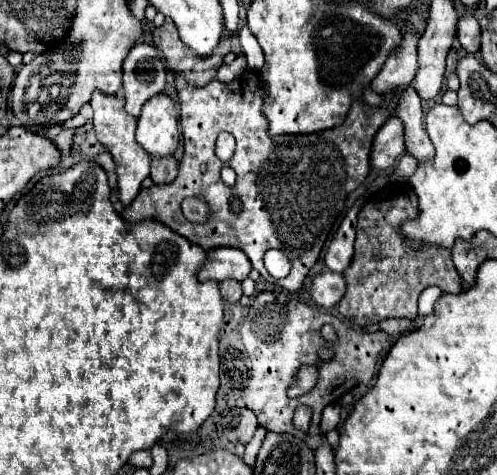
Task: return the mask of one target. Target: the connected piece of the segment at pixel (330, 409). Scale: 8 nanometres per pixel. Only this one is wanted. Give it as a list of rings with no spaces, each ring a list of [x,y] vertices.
[[[329,404],[323,410],[323,418],[321,418],[321,430],[329,432],[336,429],[340,424],[340,405]]]

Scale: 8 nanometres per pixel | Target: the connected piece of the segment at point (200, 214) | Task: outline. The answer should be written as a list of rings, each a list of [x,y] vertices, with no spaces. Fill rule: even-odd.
[[[187,198],[183,200],[181,210],[183,216],[185,216],[189,222],[201,224],[201,222],[209,220],[209,206],[207,206],[205,200],[201,198]]]

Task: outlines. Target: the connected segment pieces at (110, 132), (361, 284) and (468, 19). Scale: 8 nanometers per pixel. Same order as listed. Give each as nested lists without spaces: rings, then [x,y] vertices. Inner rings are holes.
[[[93,92],[91,98],[91,106],[95,110],[95,132],[97,132],[97,140],[111,152],[115,164],[117,164],[117,180],[119,180],[119,200],[129,206],[133,202],[133,198],[137,196],[141,182],[149,176],[149,162],[151,156],[137,144],[135,140],[135,128],[137,128],[137,120],[133,116],[129,116],[123,106],[125,100],[117,98],[117,96],[109,96],[103,92]]]
[[[387,184],[377,190],[361,208],[355,240],[355,256],[349,268],[343,272],[347,282],[347,292],[337,304],[341,316],[351,324],[365,328],[369,324],[379,324],[387,318],[415,318],[417,298],[427,286],[439,286],[447,294],[461,294],[461,276],[455,272],[451,262],[451,252],[441,246],[421,244],[413,248],[409,238],[401,232],[405,220],[415,220],[419,216],[417,194],[409,184]]]
[[[463,16],[457,26],[457,40],[465,52],[477,52],[481,44],[479,22],[473,16]]]

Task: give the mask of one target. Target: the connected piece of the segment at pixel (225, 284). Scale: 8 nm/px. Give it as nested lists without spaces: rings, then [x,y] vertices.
[[[223,280],[223,282],[219,284],[219,288],[221,288],[223,300],[227,300],[227,302],[231,302],[231,304],[237,304],[239,298],[243,296],[243,292],[241,292],[241,282],[237,282],[237,280]]]

